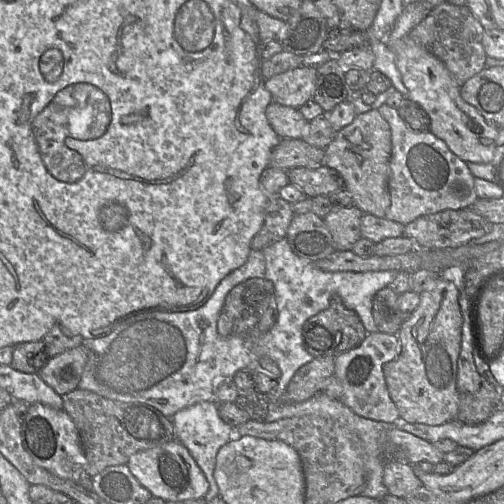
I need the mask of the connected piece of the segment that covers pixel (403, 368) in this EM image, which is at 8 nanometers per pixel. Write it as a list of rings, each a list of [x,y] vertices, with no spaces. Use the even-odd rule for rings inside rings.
[[[442,272],[436,283],[420,294],[419,305],[397,333],[399,354],[384,364],[383,374],[401,421],[437,426],[456,419],[457,361],[463,324],[459,297],[458,281],[449,272]]]

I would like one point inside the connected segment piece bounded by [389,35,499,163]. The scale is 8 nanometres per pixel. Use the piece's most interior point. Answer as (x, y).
(429, 83)

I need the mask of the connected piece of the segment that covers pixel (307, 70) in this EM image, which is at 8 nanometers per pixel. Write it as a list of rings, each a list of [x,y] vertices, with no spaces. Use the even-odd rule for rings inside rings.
[[[299,66],[265,80],[264,84],[273,102],[298,109],[313,97],[316,68]]]

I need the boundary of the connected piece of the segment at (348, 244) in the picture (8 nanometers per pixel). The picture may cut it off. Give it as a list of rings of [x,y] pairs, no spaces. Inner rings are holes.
[[[354,204],[350,206],[333,206],[323,218],[329,230],[333,246],[337,251],[351,250],[361,236],[361,218],[363,211]]]

